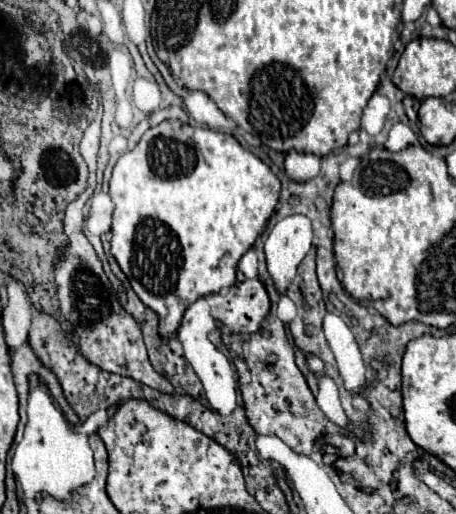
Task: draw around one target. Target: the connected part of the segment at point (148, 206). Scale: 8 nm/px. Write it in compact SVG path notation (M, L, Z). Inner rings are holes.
M171 120L149 128L139 144L117 160L109 182L109 196L115 202L111 252L113 256L129 256L129 260L117 262L141 302L159 314L161 336L175 336L183 312L199 296L221 292L235 284L237 262L265 230L267 218L273 214L281 192L281 182L271 168L245 150L231 134L207 130L207 142L215 142L217 154L207 152L203 156L187 128L189 126Z

